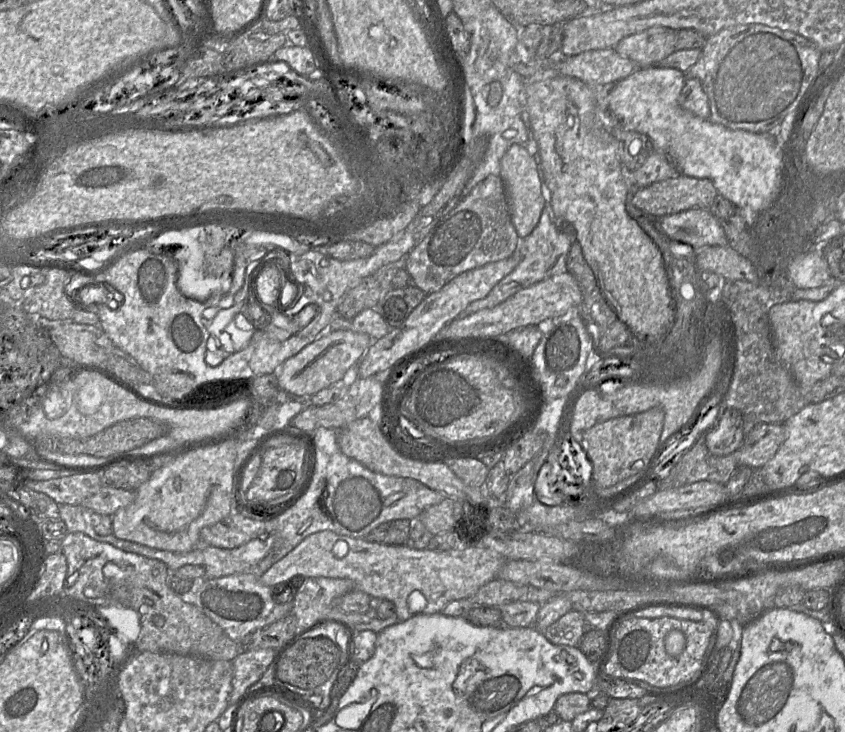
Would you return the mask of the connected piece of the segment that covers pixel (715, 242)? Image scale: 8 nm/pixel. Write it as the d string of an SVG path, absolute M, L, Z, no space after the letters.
M693 208L656 218L659 219L660 231L668 239L693 249L728 245L720 221L708 209Z

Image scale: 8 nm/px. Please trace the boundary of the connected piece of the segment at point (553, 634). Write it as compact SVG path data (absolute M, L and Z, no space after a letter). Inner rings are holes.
M571 610L542 633L554 645L578 646L584 635L584 614Z

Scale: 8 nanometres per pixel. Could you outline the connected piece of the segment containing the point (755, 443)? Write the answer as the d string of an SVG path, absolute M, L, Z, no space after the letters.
M757 424L737 451L737 466L762 468L776 454L784 440L783 424Z

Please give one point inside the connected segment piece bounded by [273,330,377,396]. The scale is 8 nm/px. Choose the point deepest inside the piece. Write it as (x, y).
(325, 361)

